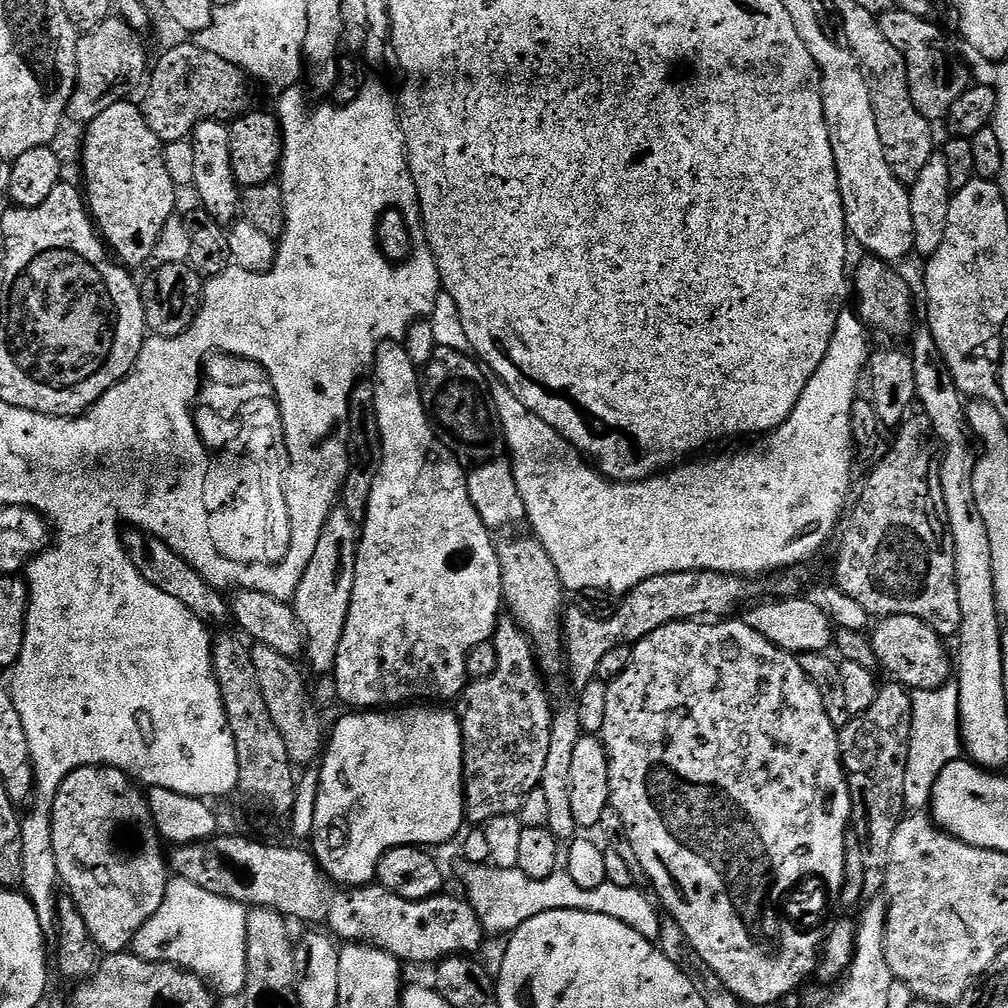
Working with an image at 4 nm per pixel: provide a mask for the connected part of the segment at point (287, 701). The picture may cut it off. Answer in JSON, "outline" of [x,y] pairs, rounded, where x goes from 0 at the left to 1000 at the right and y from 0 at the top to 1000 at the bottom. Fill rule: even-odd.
{"outline":[[[251,638],[248,643],[252,665],[264,692],[265,703],[276,720],[291,759],[306,760],[311,757],[308,752],[310,737],[322,731],[322,723],[314,719],[314,703],[310,703],[310,694],[306,691],[306,679],[298,668],[295,656],[289,651],[281,651],[268,640]]]}

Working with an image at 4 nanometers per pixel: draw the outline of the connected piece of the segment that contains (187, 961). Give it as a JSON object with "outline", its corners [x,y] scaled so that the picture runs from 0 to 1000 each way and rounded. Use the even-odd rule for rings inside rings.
{"outline":[[[172,868],[165,879],[161,899],[153,903],[153,911],[137,923],[131,932],[130,943],[141,952],[158,952],[160,956],[174,956],[188,964],[201,968],[215,985],[237,989],[244,974],[244,911],[246,901],[208,887],[192,875]]]}

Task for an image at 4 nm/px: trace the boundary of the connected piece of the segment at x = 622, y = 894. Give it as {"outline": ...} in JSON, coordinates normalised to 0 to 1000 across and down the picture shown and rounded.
{"outline":[[[464,859],[461,862],[460,877],[464,880],[462,892],[479,917],[481,926],[507,927],[514,919],[518,919],[518,915],[534,907],[555,901],[564,901],[578,905],[596,905],[605,911],[613,911],[613,915],[621,915],[621,919],[633,923],[637,931],[648,935],[654,934],[656,906],[650,896],[647,898],[635,886],[638,884],[634,880],[622,881],[601,876],[593,879],[593,883],[577,883],[577,879],[570,877],[569,871],[565,871],[563,863],[554,863],[546,867],[546,871],[531,873],[522,871],[522,867],[518,867],[518,863],[513,860]]]}

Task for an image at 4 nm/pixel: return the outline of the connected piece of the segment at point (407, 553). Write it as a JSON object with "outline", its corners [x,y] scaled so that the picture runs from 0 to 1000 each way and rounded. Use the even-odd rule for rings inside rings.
{"outline":[[[386,339],[379,341],[377,346],[373,349],[373,355],[371,358],[371,370],[373,369],[373,421],[377,424],[377,434],[375,434],[375,439],[377,441],[377,451],[375,453],[375,459],[377,459],[377,469],[373,472],[373,477],[369,480],[369,490],[365,494],[365,510],[361,516],[359,514],[359,527],[357,529],[357,538],[353,541],[353,564],[351,565],[351,589],[349,590],[349,596],[347,597],[347,605],[345,606],[345,616],[343,617],[343,625],[339,629],[339,637],[337,638],[337,648],[333,654],[333,662],[331,664],[331,672],[333,671],[333,687],[338,690],[336,693],[340,695],[342,699],[346,698],[346,703],[349,704],[377,704],[382,700],[397,700],[402,696],[444,696],[440,694],[448,694],[459,688],[462,680],[465,678],[464,666],[462,665],[462,653],[466,649],[466,645],[470,641],[474,641],[478,637],[488,635],[492,630],[492,620],[496,618],[498,614],[498,600],[500,599],[500,578],[498,577],[498,562],[496,561],[496,550],[494,547],[493,537],[488,537],[488,532],[485,521],[482,519],[479,512],[472,505],[470,498],[466,492],[466,486],[464,485],[464,474],[462,471],[462,464],[459,464],[455,460],[453,449],[445,446],[440,439],[437,438],[436,432],[429,420],[425,415],[425,408],[421,405],[421,391],[419,388],[419,377],[415,372],[415,363],[407,355],[407,351],[401,345],[400,340]]]}

